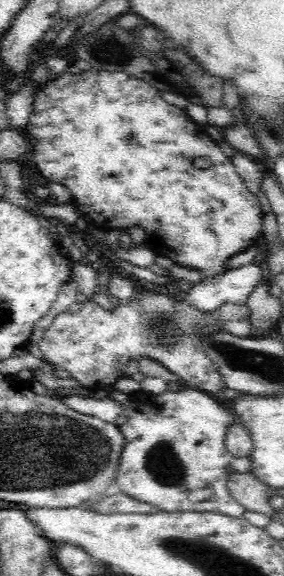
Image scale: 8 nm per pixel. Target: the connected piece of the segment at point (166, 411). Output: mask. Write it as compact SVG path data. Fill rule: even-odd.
M180 387L178 391L165 391L168 393L166 400L150 400L146 406L146 412L138 410L136 404L128 400L124 404L117 403L110 397L110 389L98 389L94 397L84 395L67 395L59 397L61 401L72 410L77 410L80 414L95 416L109 423L116 423L123 434L125 443L121 452L120 464L115 478L114 488L118 492L126 493L128 496L142 502L156 504L158 512L182 512L198 511L215 512L225 514L234 518L242 517L245 510L229 491L228 466L234 468L234 472L250 473L252 463L249 457L237 459L228 453L225 447L226 432L228 426L232 426L235 421L240 422L232 410L224 408L219 404L212 394L202 391L199 388ZM124 416L126 420L118 424L118 418ZM198 488L212 488L212 496L208 500L192 502L190 492Z

